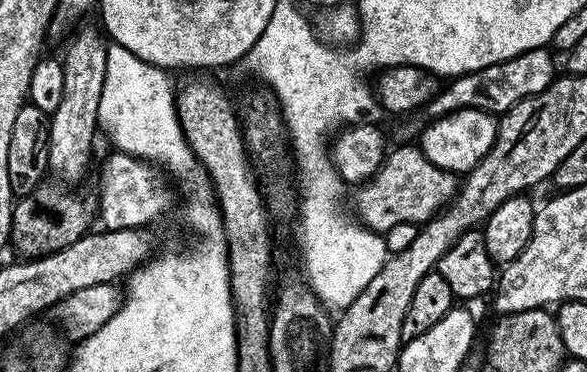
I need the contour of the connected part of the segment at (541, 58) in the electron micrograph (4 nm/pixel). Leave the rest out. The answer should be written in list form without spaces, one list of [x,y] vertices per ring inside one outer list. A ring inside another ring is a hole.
[[[547,48],[533,49],[523,55],[514,56],[502,64],[482,68],[480,71],[468,72],[464,76],[453,78],[446,86],[439,90],[437,96],[428,104],[409,114],[398,129],[401,142],[410,143],[417,140],[430,122],[446,117],[456,110],[478,109],[488,113],[501,115],[511,109],[516,103],[544,91],[556,79],[554,73],[553,52]]]

